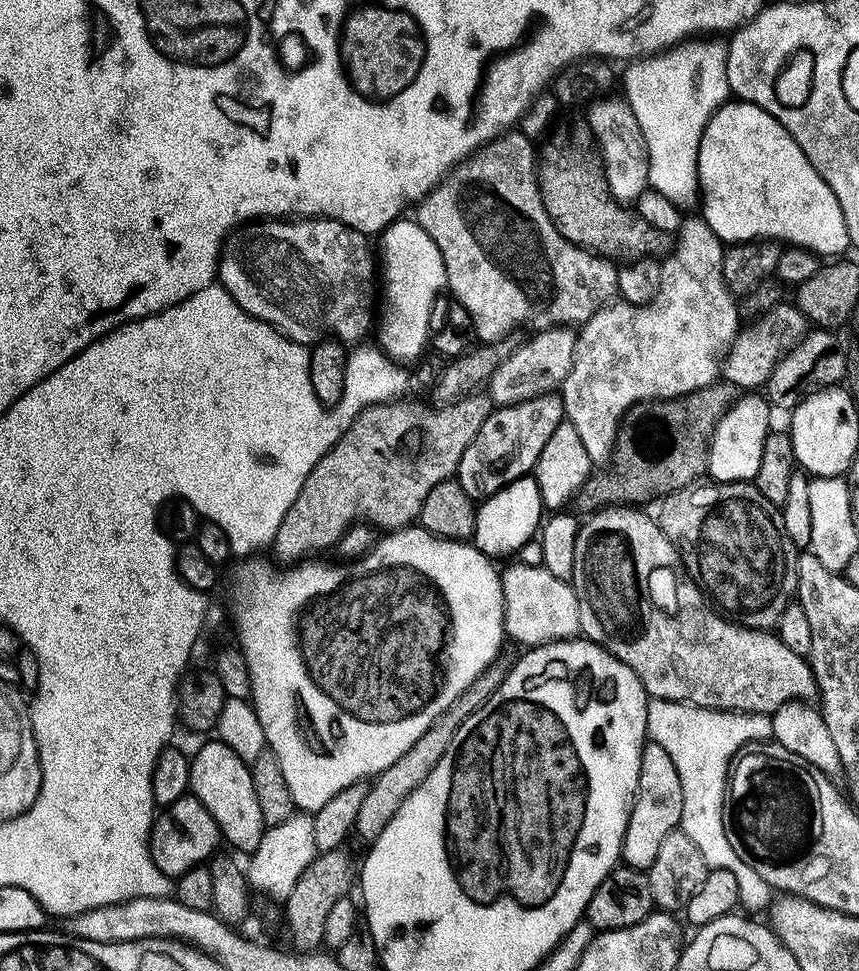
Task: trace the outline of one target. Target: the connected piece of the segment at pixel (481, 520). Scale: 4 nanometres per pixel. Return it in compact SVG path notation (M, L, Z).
M529 474L518 478L502 490L495 492L477 507L475 547L489 558L508 556L511 552L518 551L532 535L533 539L541 531L542 517L545 512L535 475Z

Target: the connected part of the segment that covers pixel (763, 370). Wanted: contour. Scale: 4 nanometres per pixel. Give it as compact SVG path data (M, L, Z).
M781 302L770 311L741 327L728 347L722 361L722 376L737 390L760 390L767 385L770 374L780 364L780 359L794 350L810 331L810 321L792 302Z

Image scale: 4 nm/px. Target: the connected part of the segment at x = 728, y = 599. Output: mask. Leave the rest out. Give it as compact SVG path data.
M693 482L689 484L687 488L677 488L669 491L667 495L665 495L668 496L664 500L664 516L669 520L669 524L666 524L668 537L675 543L676 551L679 552L681 561L686 565L687 575L700 585L701 589L710 597L711 603L715 605L721 613L727 614L735 623L743 624L746 628L758 628L761 630L775 629L777 625L779 625L786 606L793 603L796 595L797 541L790 534L786 534L786 525L783 522L781 509L774 502L770 502L770 498L762 498L762 494L756 489L755 483L704 483L705 482Z

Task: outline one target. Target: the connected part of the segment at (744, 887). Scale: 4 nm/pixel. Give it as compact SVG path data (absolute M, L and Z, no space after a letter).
M652 698L649 699L646 710L646 726L648 727L647 739L653 744L662 746L662 750L666 750L666 754L670 754L670 759L674 761L674 766L678 769L678 778L682 778L680 828L702 850L702 858L708 863L709 869L721 868L734 874L738 882L739 903L743 907L748 907L749 913L756 914L759 908L767 906L768 899L770 899L770 904L774 896L774 889L765 880L758 878L758 874L754 874L754 870L750 870L750 866L746 866L746 862L742 862L742 858L738 858L738 850L734 850L734 846L730 846L724 829L724 806L728 790L728 777L736 757L745 748L755 745L757 742L772 740L771 719L764 714L720 712L716 708L696 708L692 704L679 704L677 700Z

